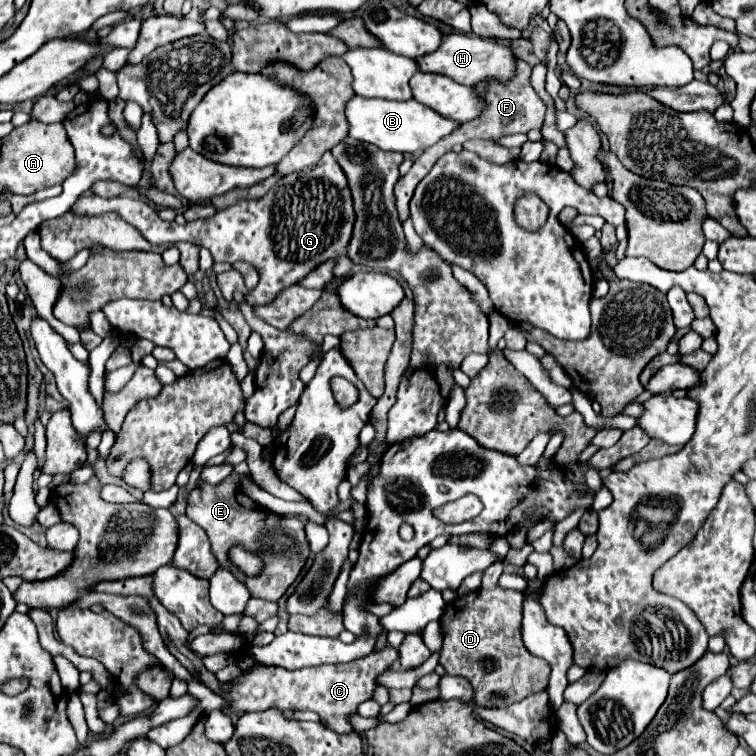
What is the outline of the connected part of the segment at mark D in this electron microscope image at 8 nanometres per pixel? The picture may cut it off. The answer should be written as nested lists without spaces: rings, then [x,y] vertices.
[[[488,567],[480,589],[448,603],[440,619],[444,631],[442,667],[448,675],[466,677],[472,683],[480,707],[506,707],[548,685],[546,661],[532,657],[520,641],[524,595],[498,587],[500,575],[502,567]]]

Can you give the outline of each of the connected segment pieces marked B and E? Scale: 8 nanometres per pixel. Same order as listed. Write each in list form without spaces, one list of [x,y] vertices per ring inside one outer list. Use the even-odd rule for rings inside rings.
[[[354,95],[346,103],[344,113],[346,113],[348,125],[350,125],[348,135],[358,141],[372,143],[372,145],[380,147],[382,151],[400,151],[400,153],[424,151],[458,127],[456,121],[448,121],[448,119],[436,115],[426,105],[418,105],[416,99],[388,101],[388,99],[366,99],[366,97]]]
[[[232,473],[228,481],[220,485],[208,485],[198,481],[198,485],[188,495],[188,507],[186,515],[200,525],[212,545],[212,553],[216,555],[216,547],[232,547],[232,545],[244,545],[256,551],[264,561],[264,573],[260,577],[244,577],[242,573],[234,571],[234,575],[250,589],[250,595],[256,599],[266,601],[278,601],[286,589],[296,581],[300,569],[304,567],[304,561],[310,555],[304,523],[294,517],[284,515],[266,515],[252,499],[248,499],[240,489],[242,477]]]

